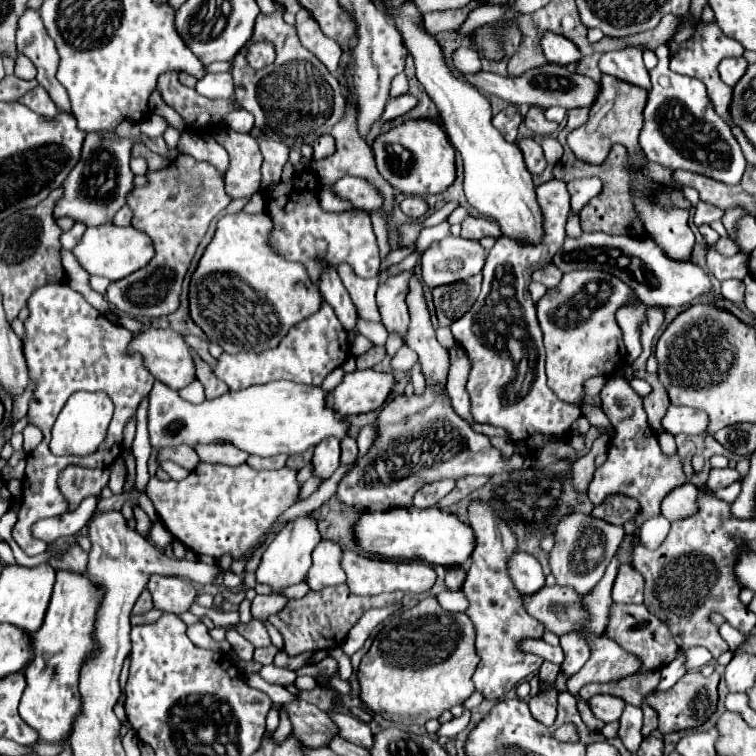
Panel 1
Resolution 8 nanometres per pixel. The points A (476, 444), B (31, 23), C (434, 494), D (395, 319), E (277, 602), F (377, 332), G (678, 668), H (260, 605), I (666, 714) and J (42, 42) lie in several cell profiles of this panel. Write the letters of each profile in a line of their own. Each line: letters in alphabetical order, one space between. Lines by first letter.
A
B J
C
D
E H
F
G
I

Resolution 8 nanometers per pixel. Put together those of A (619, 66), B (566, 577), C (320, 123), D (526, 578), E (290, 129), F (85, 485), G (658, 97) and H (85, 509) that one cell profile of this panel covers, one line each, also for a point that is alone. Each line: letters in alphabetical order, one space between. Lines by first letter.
A
B
C E
D
F
G
H

